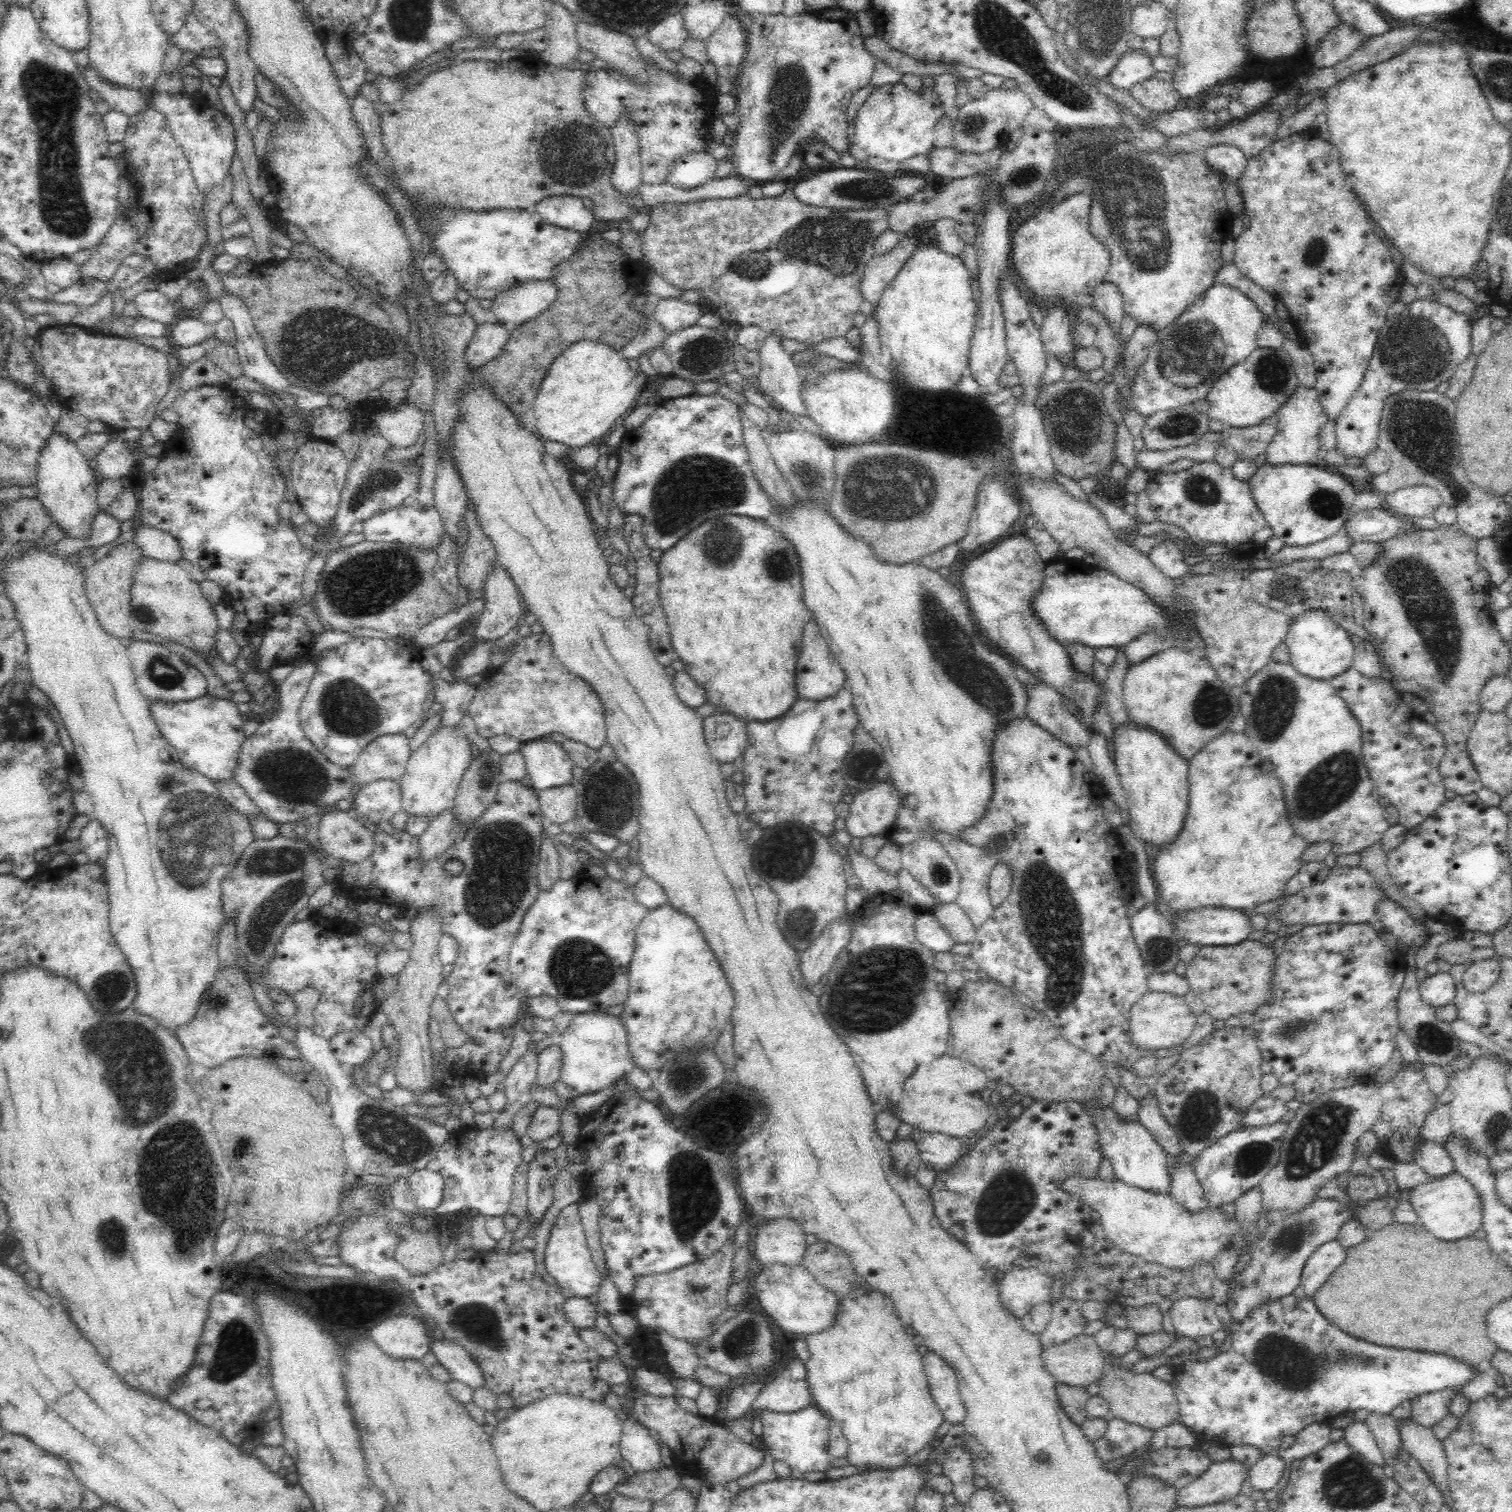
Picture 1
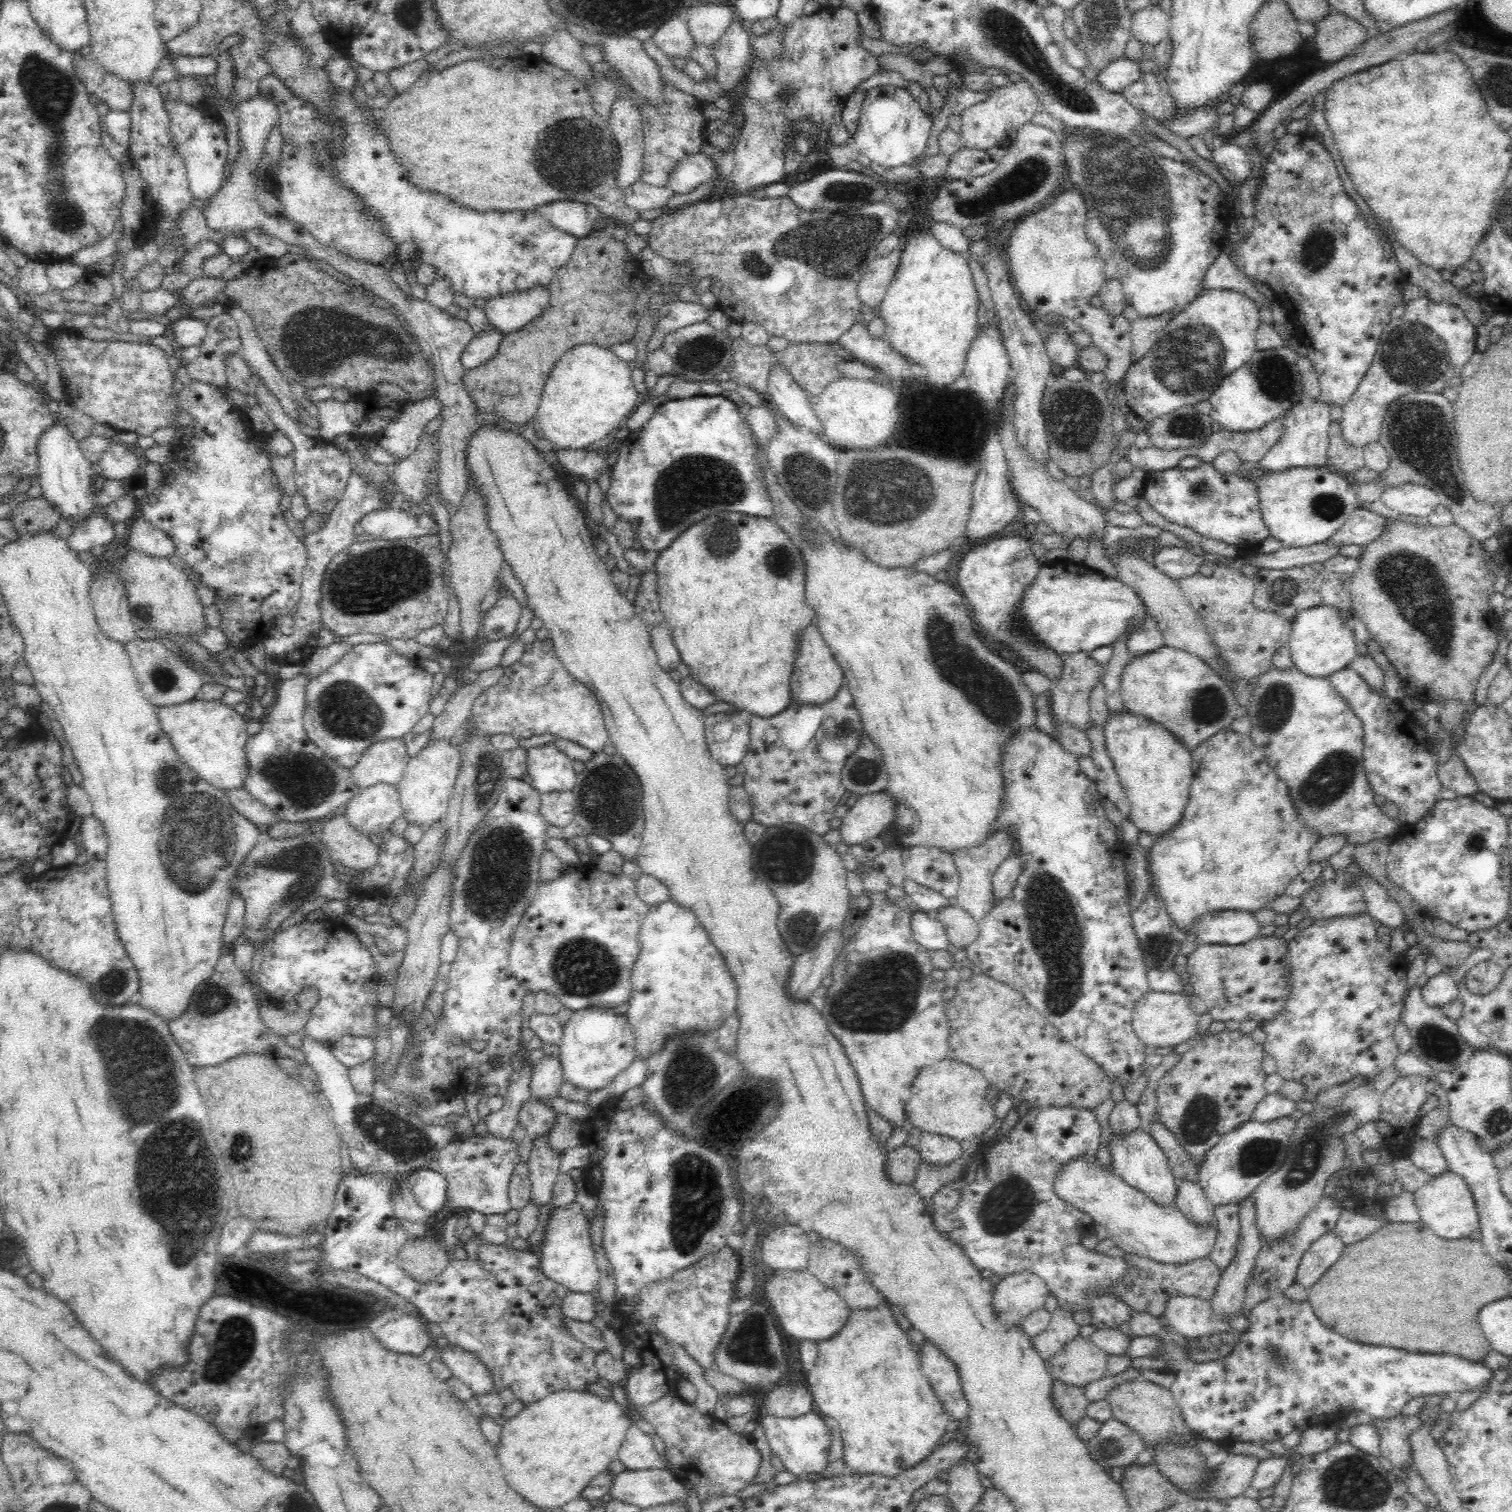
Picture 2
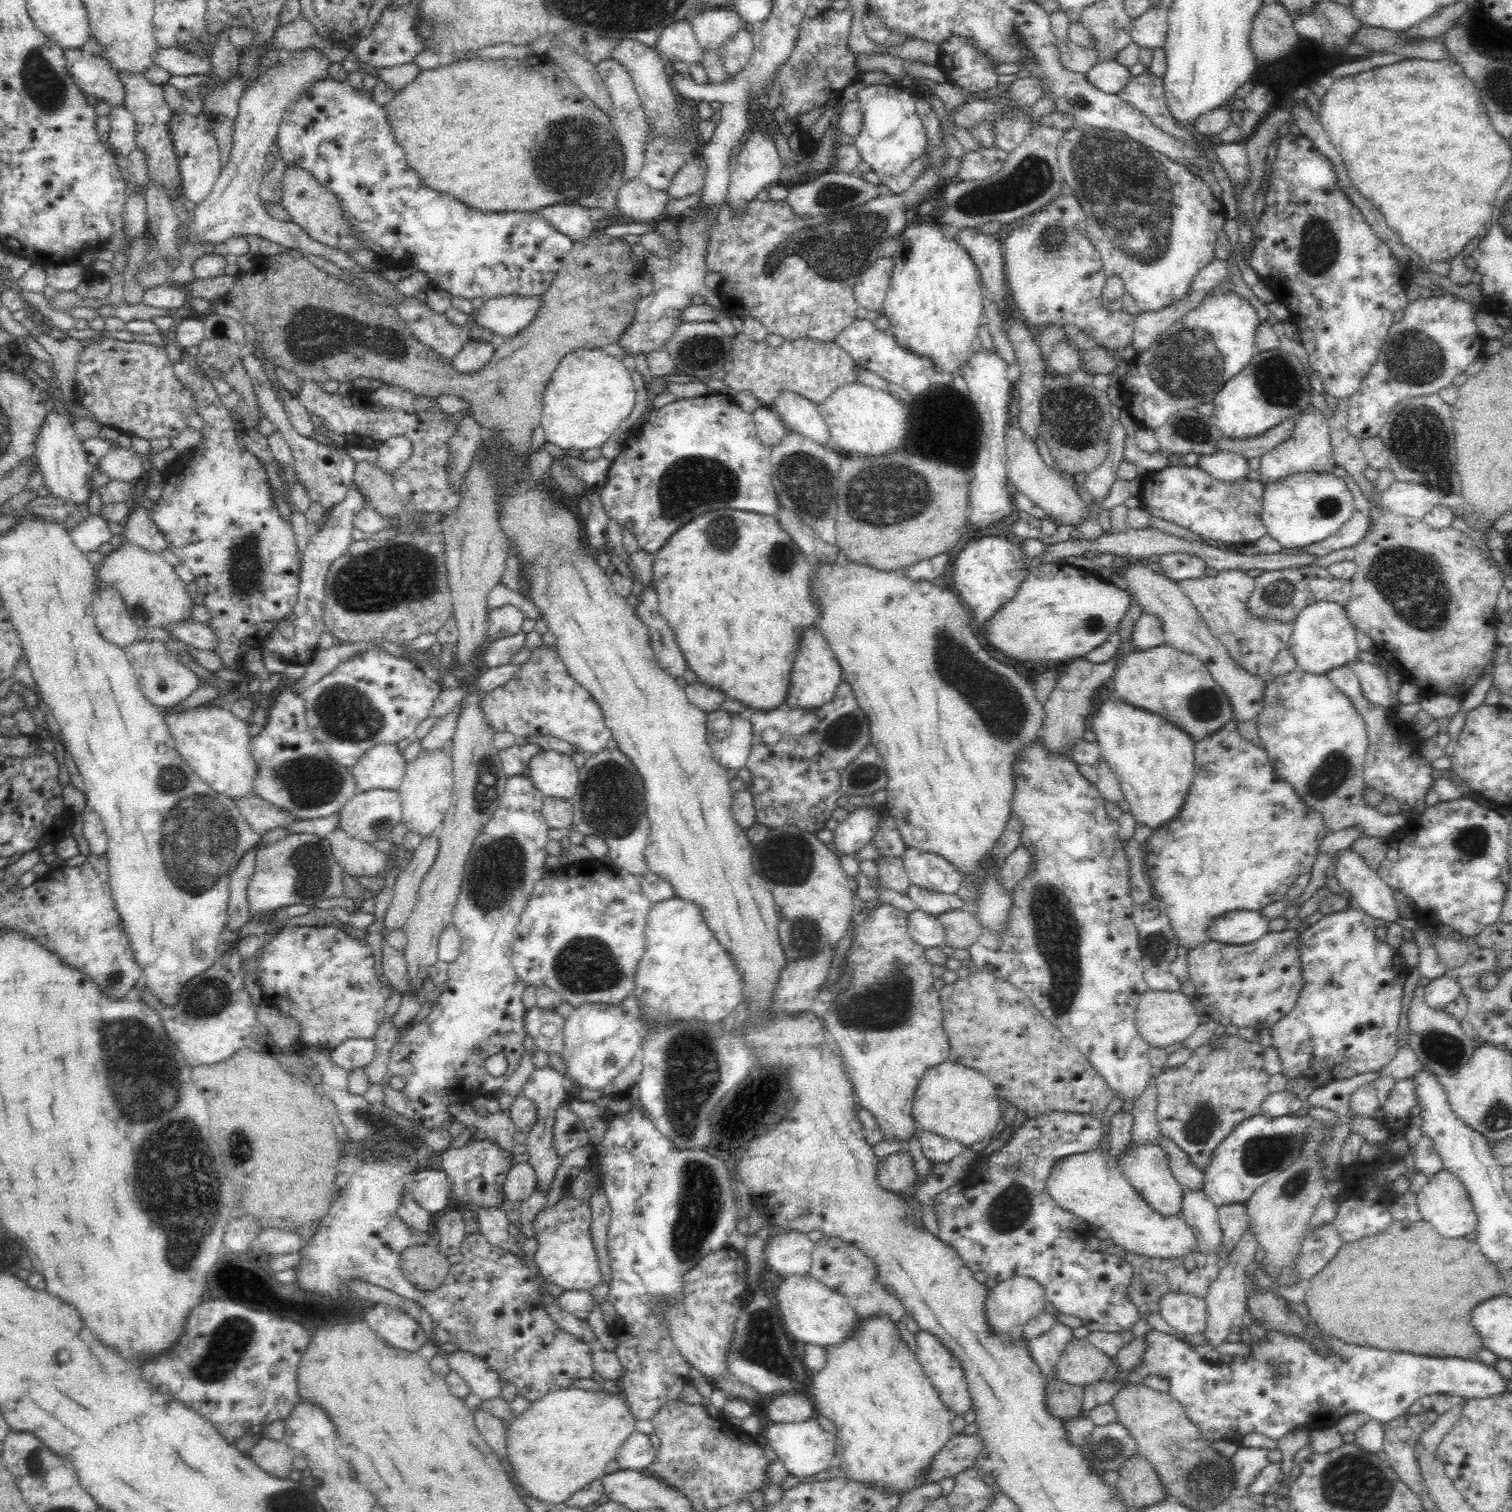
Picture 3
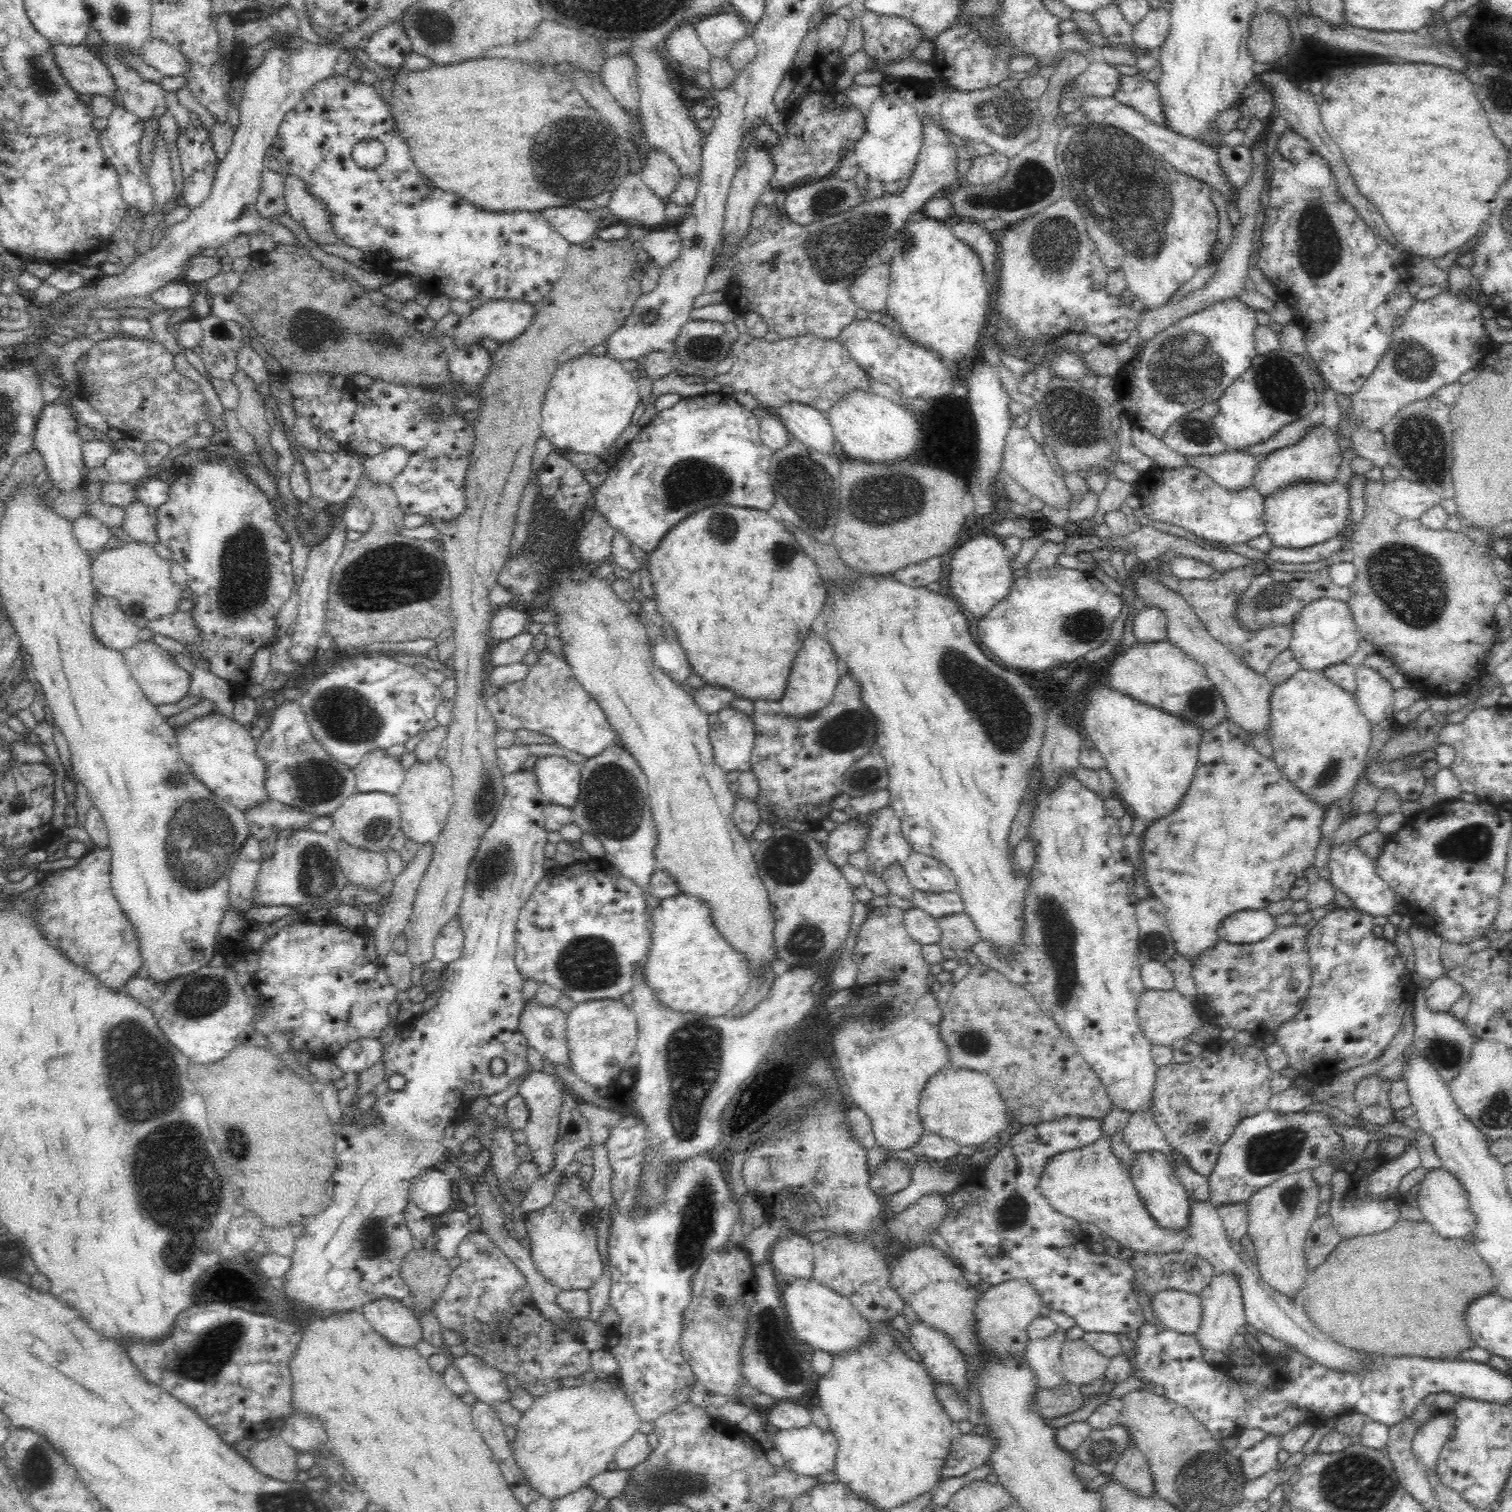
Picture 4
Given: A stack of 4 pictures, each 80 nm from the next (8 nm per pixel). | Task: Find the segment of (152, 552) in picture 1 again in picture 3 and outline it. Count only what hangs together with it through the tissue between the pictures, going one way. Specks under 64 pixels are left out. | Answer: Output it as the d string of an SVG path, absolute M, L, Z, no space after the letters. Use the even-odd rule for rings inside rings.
M133 504L128 518L121 525L121 532L128 543L160 553L166 549L166 539L149 517L149 510L142 504Z

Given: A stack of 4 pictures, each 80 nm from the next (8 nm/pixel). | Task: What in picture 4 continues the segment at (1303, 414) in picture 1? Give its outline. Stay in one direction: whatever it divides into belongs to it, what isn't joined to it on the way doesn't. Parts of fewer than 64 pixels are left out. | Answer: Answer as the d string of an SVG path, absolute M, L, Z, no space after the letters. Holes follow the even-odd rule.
M1319 422L1320 426L1312 427L1295 445L1285 446L1284 448L1272 451L1270 454L1266 455L1266 458L1259 463L1258 472L1253 481L1253 487L1256 491L1266 498L1292 484L1302 484L1306 482L1307 484L1332 484L1336 482L1336 474L1338 474L1338 469L1340 463L1343 461L1342 450L1338 446L1337 437L1335 436L1328 427L1323 426L1322 422Z

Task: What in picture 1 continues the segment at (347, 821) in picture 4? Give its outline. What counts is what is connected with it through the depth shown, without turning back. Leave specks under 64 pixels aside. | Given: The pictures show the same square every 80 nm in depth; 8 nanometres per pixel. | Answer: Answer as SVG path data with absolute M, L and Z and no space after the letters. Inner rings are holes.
M380 779L360 787L351 799L349 813L358 823L390 823L396 811L402 810L399 781Z

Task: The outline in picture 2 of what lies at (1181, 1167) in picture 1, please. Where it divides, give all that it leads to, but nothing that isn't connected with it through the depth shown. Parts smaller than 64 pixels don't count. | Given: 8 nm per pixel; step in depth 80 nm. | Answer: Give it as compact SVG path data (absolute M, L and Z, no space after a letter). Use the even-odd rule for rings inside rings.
M1175 1179L1175 1205L1194 1225L1209 1227L1215 1220L1215 1204L1210 1202L1198 1181Z

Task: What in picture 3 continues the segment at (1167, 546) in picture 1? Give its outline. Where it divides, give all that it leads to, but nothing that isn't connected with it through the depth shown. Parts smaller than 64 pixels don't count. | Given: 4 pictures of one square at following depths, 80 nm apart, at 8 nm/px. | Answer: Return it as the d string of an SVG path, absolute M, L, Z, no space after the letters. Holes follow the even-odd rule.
M1168 553L1160 555L1156 560L1166 576L1178 582L1200 578L1208 567L1201 558L1186 553Z

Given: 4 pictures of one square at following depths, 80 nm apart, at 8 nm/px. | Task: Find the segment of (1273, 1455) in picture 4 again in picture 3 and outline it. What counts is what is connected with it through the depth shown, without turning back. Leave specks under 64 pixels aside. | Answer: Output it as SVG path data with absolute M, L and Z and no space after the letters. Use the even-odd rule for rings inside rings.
M1240 1447L1236 1454L1231 1458L1233 1466L1234 1490L1230 1497L1247 1497L1247 1488L1249 1484L1260 1474L1260 1471L1271 1463L1268 1454L1272 1449L1258 1449Z

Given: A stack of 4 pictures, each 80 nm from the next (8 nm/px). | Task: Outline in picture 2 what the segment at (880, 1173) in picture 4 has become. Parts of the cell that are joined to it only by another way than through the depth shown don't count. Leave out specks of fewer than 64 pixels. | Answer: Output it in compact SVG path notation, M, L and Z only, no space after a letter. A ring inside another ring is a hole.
M899 1146L888 1151L884 1162L884 1173L890 1183L912 1185L920 1162L924 1162L920 1153L910 1146Z

